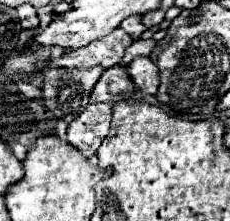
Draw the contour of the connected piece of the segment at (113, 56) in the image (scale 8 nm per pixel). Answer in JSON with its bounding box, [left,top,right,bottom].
[51,27,133,69]

